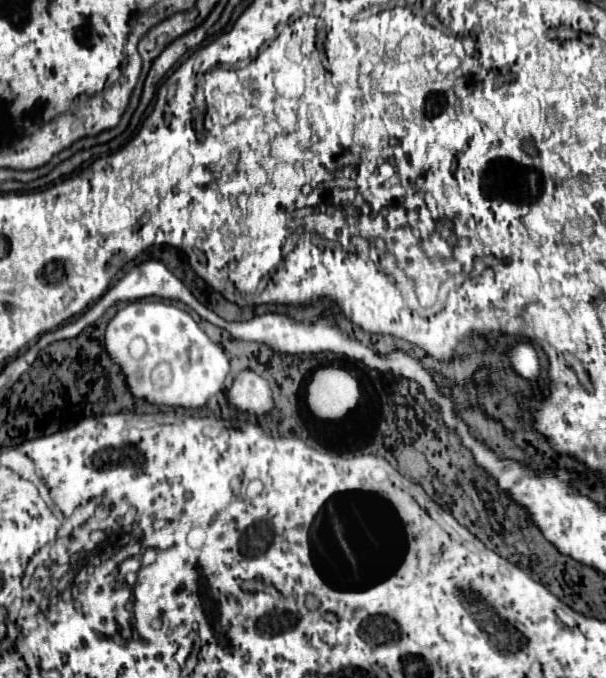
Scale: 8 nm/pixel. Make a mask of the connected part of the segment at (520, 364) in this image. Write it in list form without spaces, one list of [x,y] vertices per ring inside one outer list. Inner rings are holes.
[[[522,342],[510,348],[510,362],[512,368],[532,384],[538,384],[538,372],[540,372],[540,360],[532,344]]]

